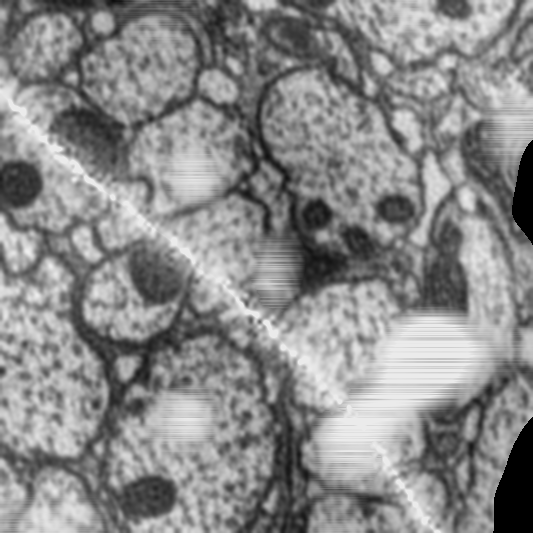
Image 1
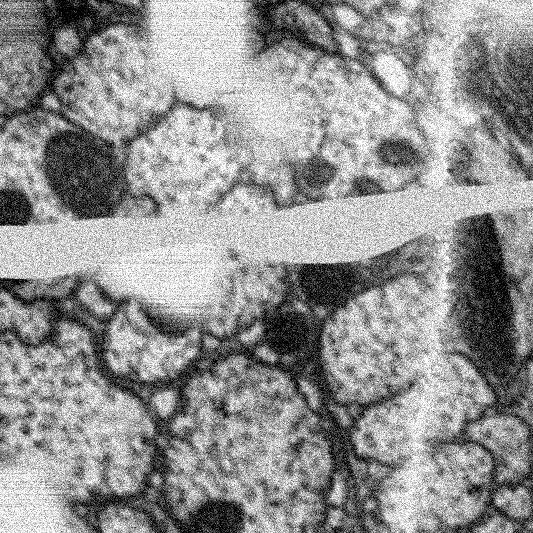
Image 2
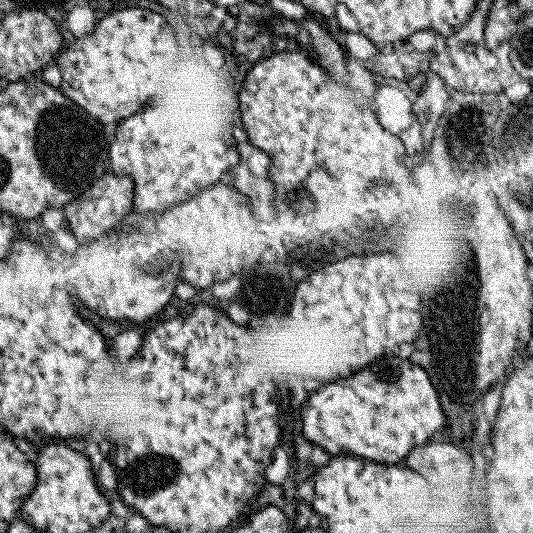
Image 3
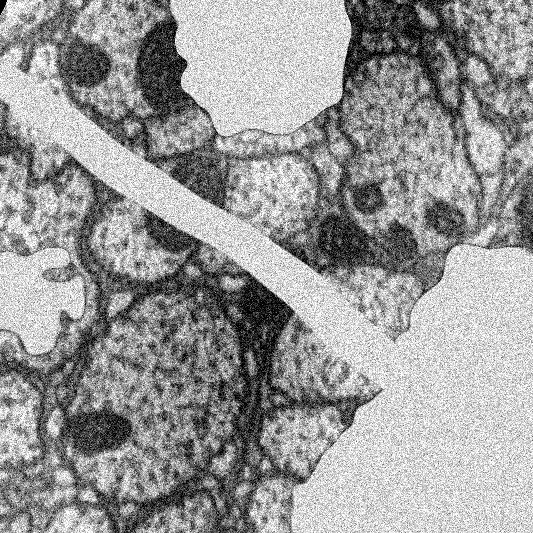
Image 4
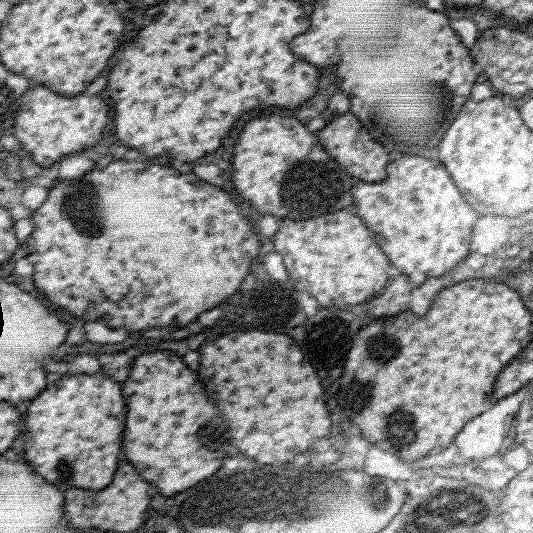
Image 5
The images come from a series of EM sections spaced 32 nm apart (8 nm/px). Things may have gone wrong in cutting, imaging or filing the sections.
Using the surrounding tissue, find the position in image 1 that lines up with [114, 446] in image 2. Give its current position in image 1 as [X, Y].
[65, 405]

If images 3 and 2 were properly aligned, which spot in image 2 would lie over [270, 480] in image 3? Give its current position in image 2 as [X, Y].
[331, 505]

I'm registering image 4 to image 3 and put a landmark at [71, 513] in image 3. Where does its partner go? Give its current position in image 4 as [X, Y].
[8, 445]

